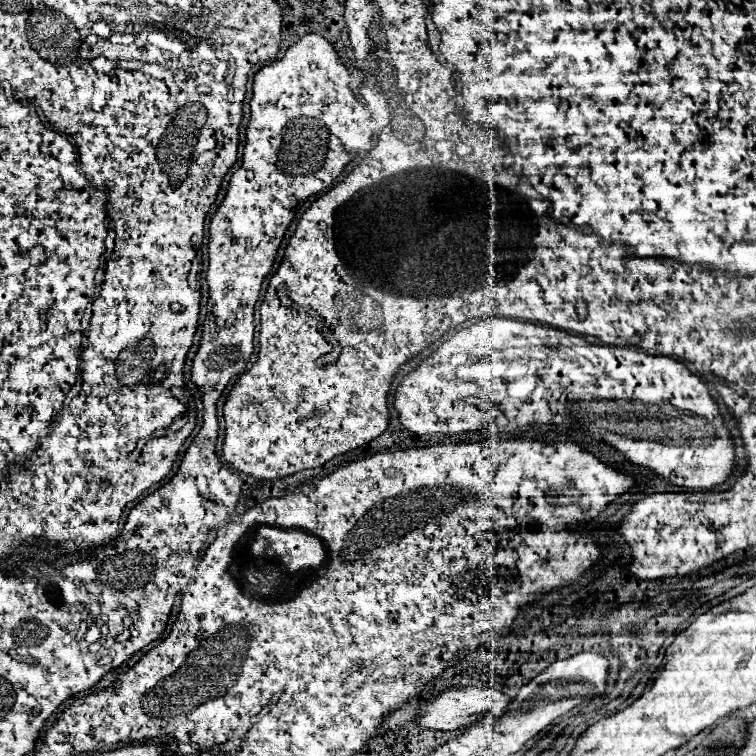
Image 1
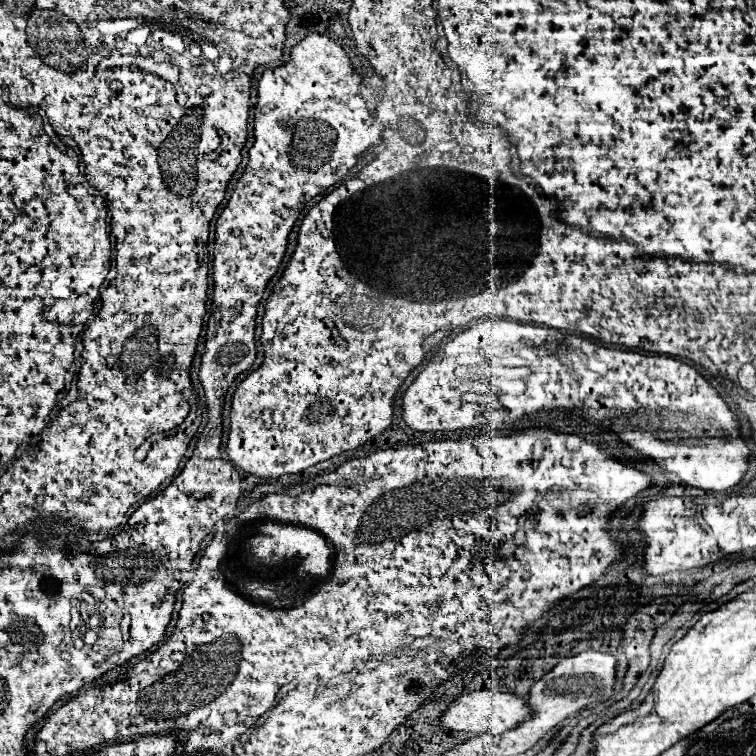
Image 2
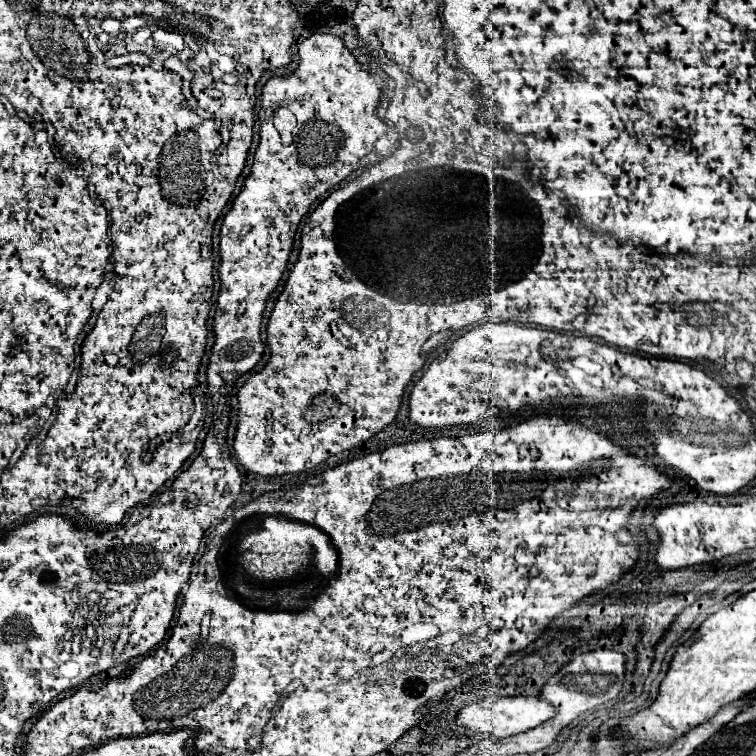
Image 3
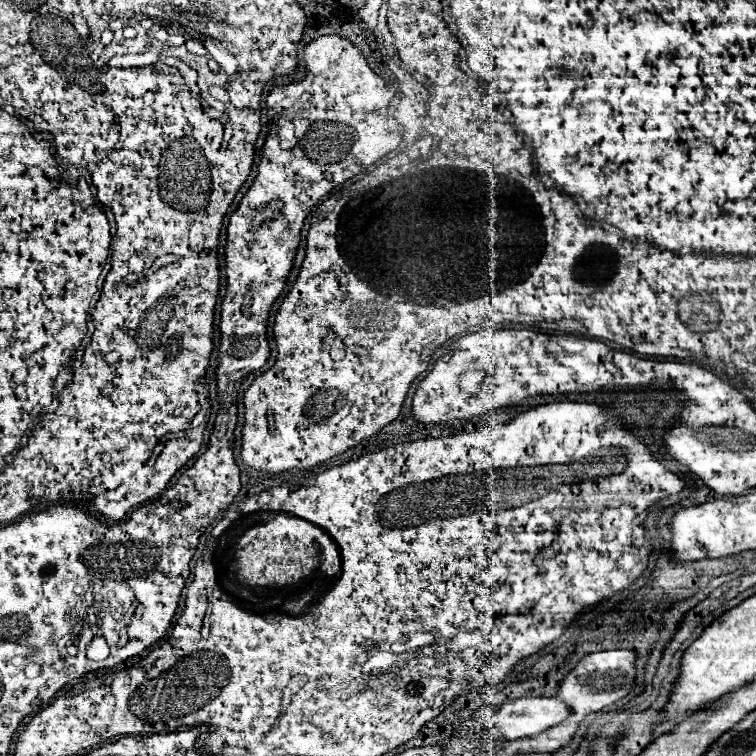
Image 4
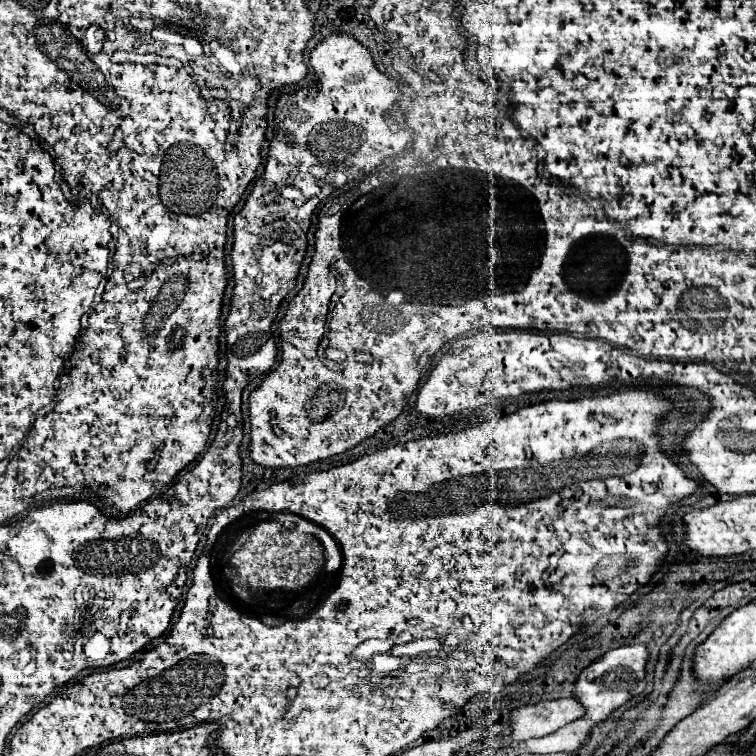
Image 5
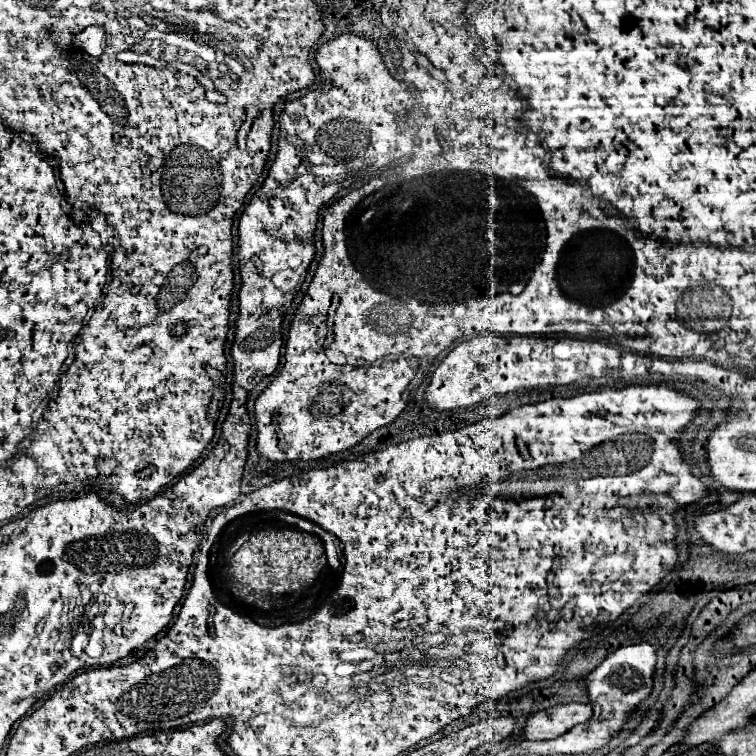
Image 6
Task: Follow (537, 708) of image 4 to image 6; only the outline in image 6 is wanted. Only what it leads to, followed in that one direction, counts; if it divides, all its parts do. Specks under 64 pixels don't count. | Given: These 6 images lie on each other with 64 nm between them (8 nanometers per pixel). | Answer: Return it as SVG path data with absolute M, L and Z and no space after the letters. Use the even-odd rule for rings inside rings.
M556 704L548 712L536 712L524 722L524 736L528 740L552 740L592 718L590 704Z

